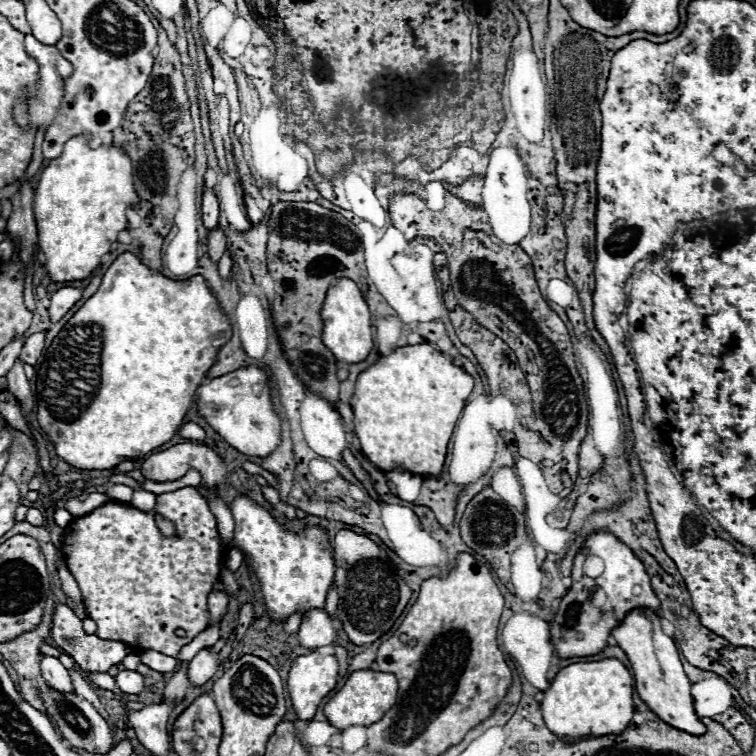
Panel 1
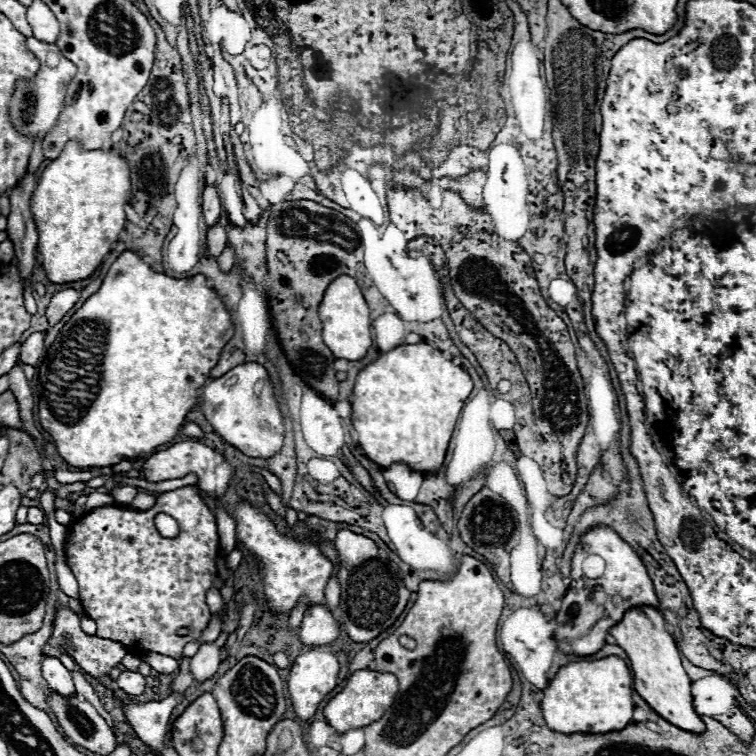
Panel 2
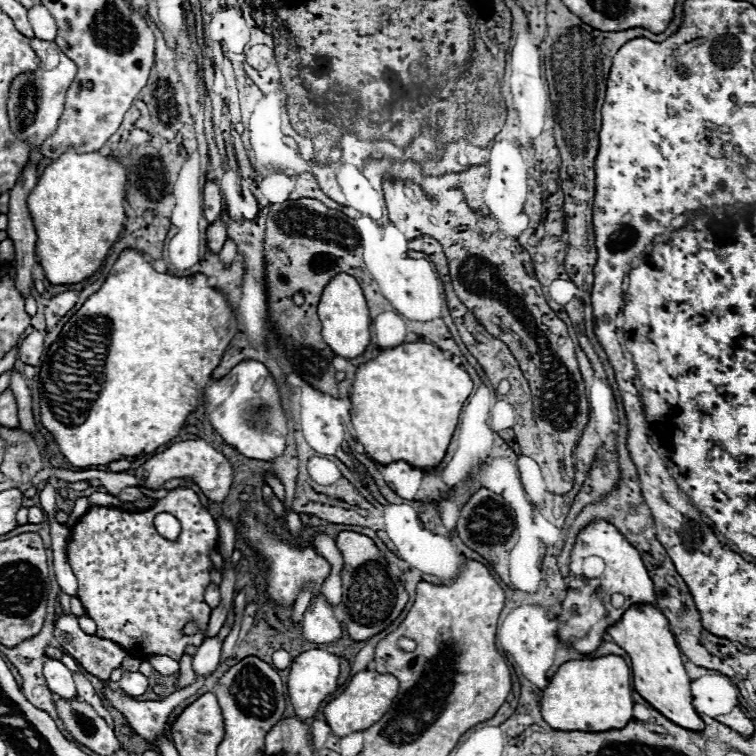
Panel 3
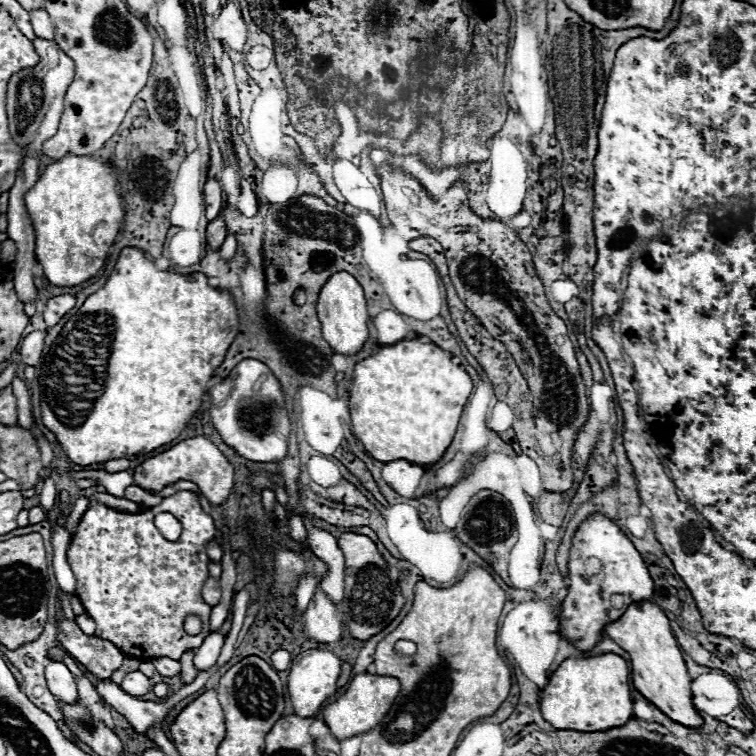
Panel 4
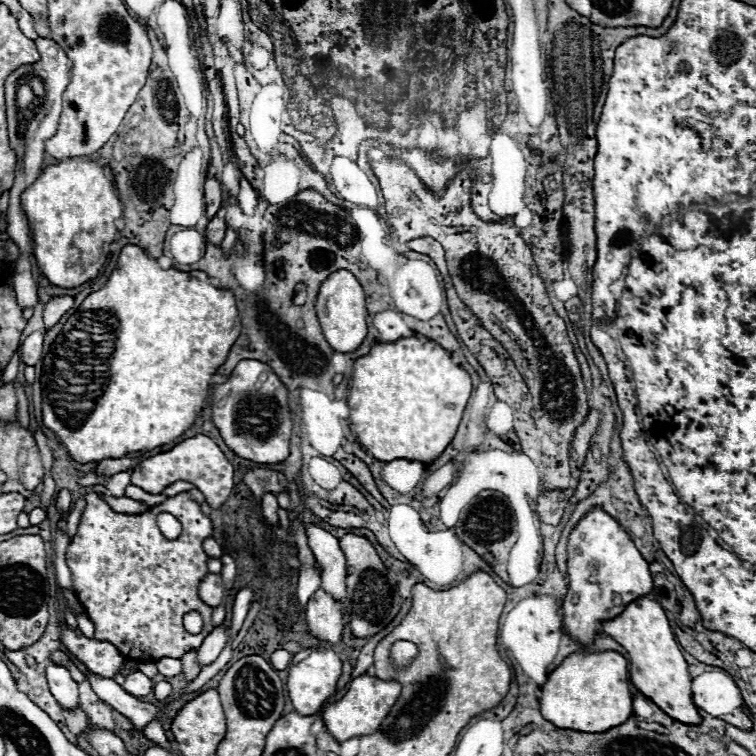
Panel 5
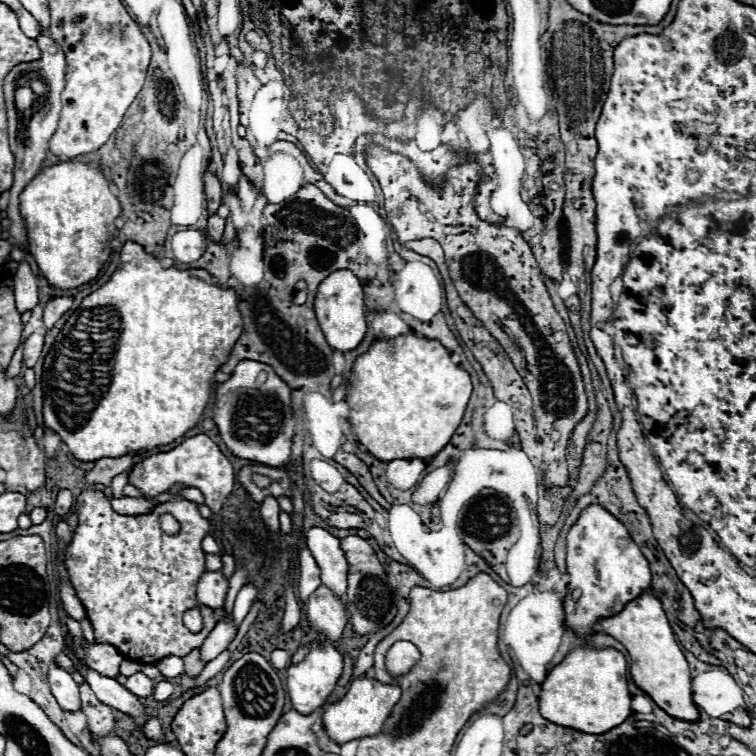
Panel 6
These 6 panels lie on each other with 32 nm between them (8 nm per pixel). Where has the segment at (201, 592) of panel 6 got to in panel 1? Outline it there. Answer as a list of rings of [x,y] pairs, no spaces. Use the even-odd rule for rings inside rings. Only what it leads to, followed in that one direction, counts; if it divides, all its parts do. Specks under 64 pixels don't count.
[[[212,590],[208,594],[208,608],[210,608],[210,622],[220,622],[222,616],[226,614],[226,608],[228,608],[228,598],[218,592],[218,590]]]

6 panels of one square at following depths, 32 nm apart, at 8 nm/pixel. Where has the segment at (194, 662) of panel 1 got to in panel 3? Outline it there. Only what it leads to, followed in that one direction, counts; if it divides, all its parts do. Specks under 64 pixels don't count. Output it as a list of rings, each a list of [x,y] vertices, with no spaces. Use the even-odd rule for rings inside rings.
[[[214,636],[214,638],[206,638],[204,644],[202,644],[200,648],[196,648],[192,666],[194,666],[194,670],[196,670],[198,676],[212,674],[212,672],[218,668],[220,648],[222,648],[222,642],[220,642],[218,636]]]

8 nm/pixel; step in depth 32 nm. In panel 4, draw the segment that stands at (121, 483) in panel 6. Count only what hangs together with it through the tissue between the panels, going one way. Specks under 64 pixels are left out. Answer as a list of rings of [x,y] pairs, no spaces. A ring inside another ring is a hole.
[[[89,470],[69,472],[68,476],[76,480],[84,478],[94,478],[102,481],[102,486],[104,486],[106,490],[108,490],[108,493],[116,497],[121,497],[128,486],[134,485],[133,476],[127,471],[107,473],[104,470]]]

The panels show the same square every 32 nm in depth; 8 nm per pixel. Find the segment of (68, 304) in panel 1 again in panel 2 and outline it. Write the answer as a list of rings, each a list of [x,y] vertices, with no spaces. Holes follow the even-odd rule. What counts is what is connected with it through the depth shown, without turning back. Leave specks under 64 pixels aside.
[[[62,290],[58,294],[52,296],[48,308],[46,308],[46,318],[48,318],[48,324],[54,326],[60,322],[60,318],[78,302],[80,298],[80,292],[78,290]]]

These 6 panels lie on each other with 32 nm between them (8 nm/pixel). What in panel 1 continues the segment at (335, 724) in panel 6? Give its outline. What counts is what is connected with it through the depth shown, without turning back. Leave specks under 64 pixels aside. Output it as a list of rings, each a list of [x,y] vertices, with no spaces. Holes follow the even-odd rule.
[[[356,670],[348,678],[346,686],[324,706],[324,714],[328,722],[338,730],[346,730],[350,726],[370,726],[378,722],[386,714],[386,710],[394,706],[396,692],[398,692],[398,682],[394,674],[374,672],[374,670]]]

